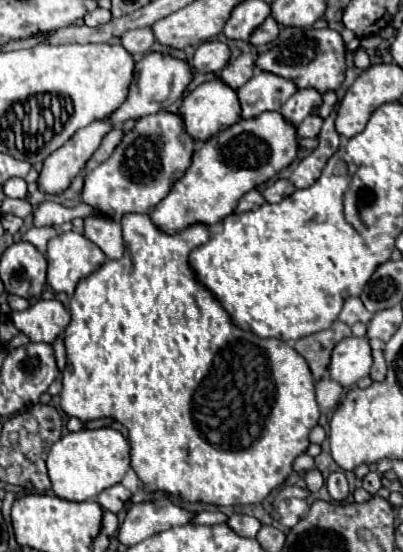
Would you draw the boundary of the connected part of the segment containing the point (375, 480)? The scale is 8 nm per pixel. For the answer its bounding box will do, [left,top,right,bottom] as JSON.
[362,472,382,494]

